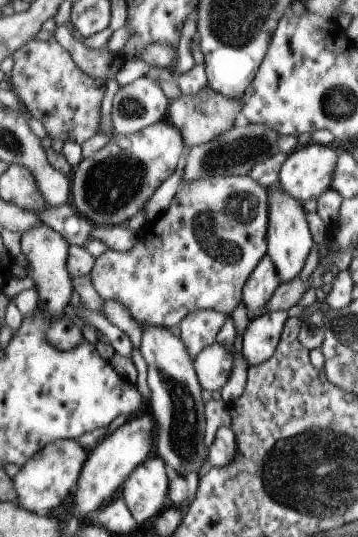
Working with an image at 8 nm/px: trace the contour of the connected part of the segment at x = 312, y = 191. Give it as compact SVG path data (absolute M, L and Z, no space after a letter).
M314 143L307 146L298 146L293 152L287 154L286 160L280 166L275 185L300 204L305 200L320 197L329 188L332 170L336 166L338 153L330 147Z

